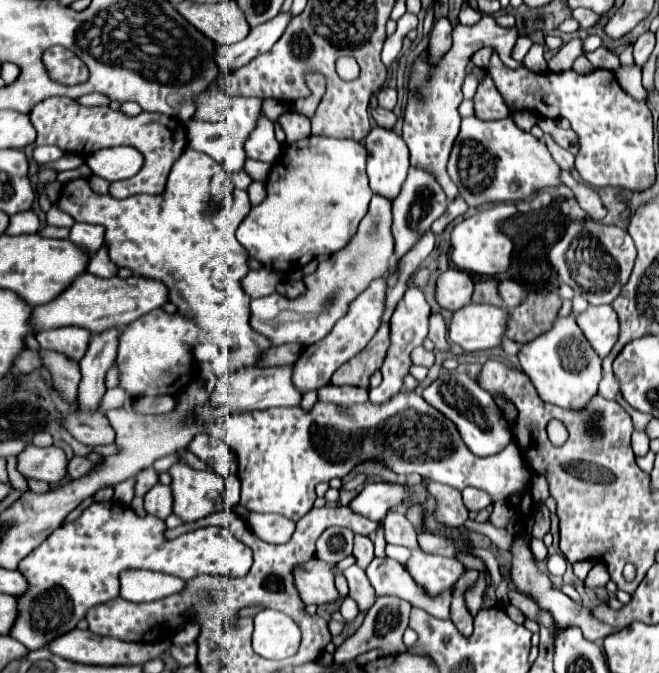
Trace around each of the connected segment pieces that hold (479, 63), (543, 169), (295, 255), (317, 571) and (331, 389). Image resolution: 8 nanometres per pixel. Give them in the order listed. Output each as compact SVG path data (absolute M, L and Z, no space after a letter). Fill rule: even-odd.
M481 48L481 50L477 50L477 52L473 54L473 58L471 58L471 60L473 60L473 64L475 64L477 68L487 68L491 54L493 54L493 50L491 50L491 48Z
M510 108L510 115L503 120L479 120L475 116L463 118L461 122L461 132L453 144L451 158L449 158L449 176L453 182L459 186L459 194L463 194L465 202L473 208L479 204L489 204L489 202L519 202L535 194L537 190L545 186L559 186L559 166L551 158L547 146L531 136L529 132L523 132L515 126L511 114L517 112L515 108Z
M307 136L299 142L283 146L283 152L273 162L265 188L267 196L261 204L253 206L247 218L237 228L237 240L243 244L247 254L259 260L271 270L293 270L295 266L305 266L317 256L327 256L351 240L361 218L367 214L369 200L373 196L369 180L365 174L367 150L361 142L349 138L327 138L327 136Z
M313 558L295 568L295 586L305 604L335 604L339 592L333 584L331 564Z
M327 384L327 386L317 390L317 400L351 408L355 404L367 402L367 390L365 388L355 388L355 386L333 386L333 384Z

